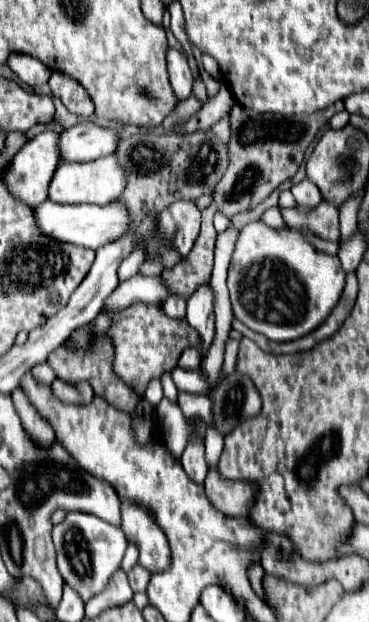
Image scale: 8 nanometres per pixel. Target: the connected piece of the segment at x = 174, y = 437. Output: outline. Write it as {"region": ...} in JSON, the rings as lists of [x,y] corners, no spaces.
{"region":[[[161,399],[161,403],[157,405],[157,413],[161,417],[163,423],[163,433],[165,433],[165,443],[169,447],[169,451],[173,453],[173,457],[179,457],[185,449],[187,437],[193,431],[199,429],[201,437],[205,437],[205,423],[201,419],[193,419],[193,425],[185,419],[185,415],[181,413],[181,409],[177,407],[177,403],[171,403],[169,399]]]}

